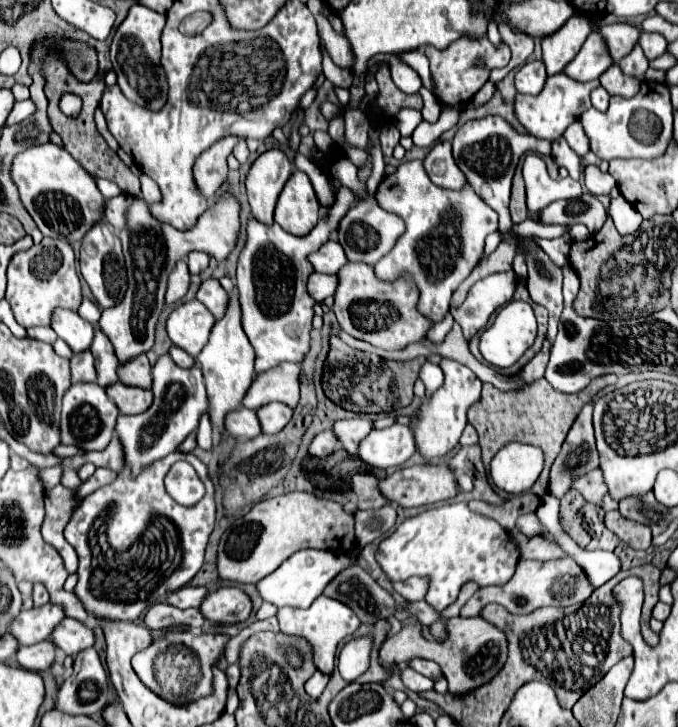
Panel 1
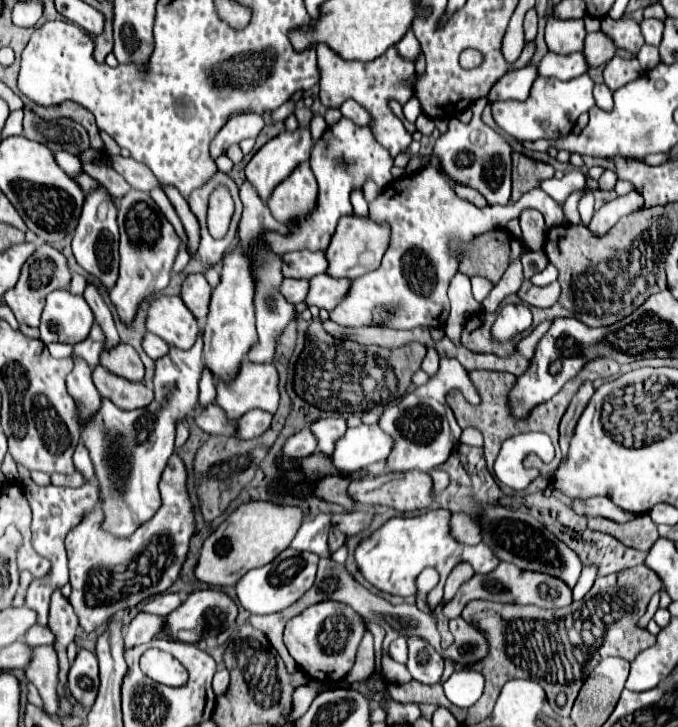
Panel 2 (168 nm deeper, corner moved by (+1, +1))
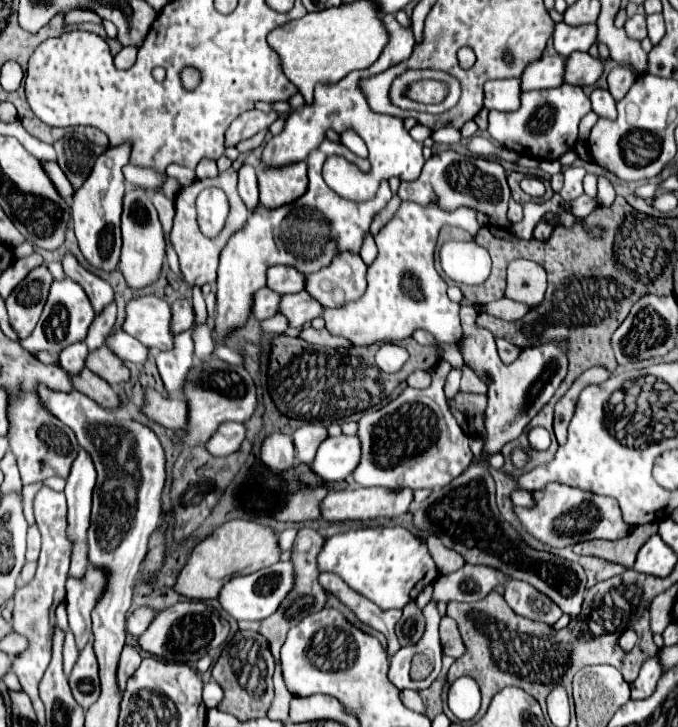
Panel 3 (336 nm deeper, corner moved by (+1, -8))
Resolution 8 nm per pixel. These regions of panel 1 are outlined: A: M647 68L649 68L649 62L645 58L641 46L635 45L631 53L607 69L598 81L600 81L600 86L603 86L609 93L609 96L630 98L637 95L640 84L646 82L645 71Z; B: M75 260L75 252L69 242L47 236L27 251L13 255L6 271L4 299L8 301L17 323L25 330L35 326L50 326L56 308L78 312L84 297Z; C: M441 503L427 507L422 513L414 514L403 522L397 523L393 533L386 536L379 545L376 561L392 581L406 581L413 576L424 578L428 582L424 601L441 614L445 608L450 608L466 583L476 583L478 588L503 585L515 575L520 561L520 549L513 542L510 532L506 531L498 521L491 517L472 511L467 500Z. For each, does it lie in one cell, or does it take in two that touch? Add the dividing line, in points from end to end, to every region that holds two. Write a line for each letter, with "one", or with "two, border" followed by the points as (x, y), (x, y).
A: two, border (617, 64), (624, 74), (636, 78), (640, 83)
B: one
C: one

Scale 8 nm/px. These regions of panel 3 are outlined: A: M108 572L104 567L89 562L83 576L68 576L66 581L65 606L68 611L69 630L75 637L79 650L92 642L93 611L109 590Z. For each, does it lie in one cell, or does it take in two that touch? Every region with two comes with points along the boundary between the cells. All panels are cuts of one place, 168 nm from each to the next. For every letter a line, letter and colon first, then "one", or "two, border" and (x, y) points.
A: one

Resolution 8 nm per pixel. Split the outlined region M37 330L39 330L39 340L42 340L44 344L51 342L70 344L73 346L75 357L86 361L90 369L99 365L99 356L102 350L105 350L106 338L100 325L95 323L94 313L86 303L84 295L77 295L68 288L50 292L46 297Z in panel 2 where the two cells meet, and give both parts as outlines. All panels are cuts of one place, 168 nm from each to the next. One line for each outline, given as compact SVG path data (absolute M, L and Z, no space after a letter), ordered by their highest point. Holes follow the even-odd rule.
M67 289L53 290L46 297L39 330L39 340L44 344L63 342L73 347L87 338L94 325L94 313L84 295Z
M98 323L92 325L92 329L87 335L87 338L82 339L73 347L75 357L82 358L86 361L90 369L94 369L99 365L99 356L102 350L105 350L105 335Z

